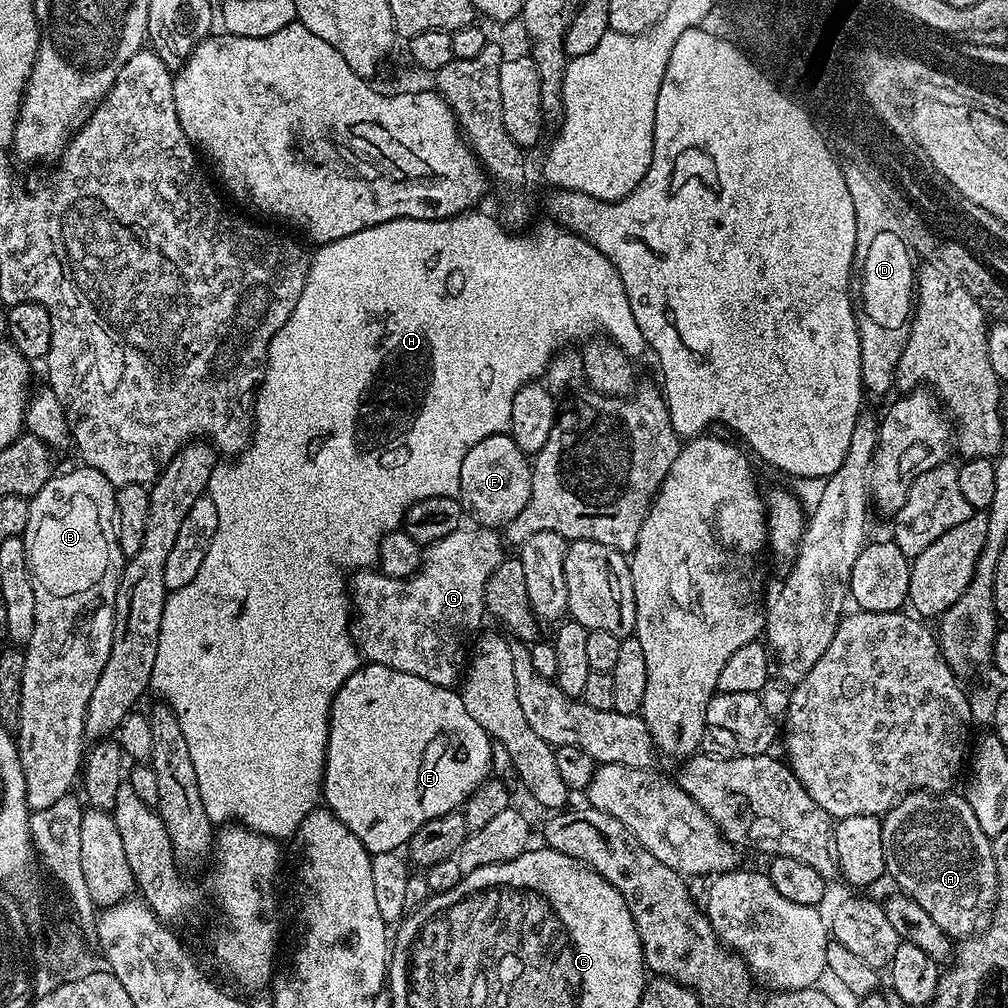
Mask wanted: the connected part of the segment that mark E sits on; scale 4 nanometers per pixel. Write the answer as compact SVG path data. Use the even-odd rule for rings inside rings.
M365 663L359 670L352 672L350 678L346 678L346 682L342 682L328 715L328 745L324 758L322 800L328 811L333 812L345 824L350 834L354 834L354 838L362 842L362 846L369 854L394 852L403 849L408 839L422 826L426 826L426 822L434 818L442 818L442 814L455 812L464 804L471 793L489 775L488 767L492 764L492 746L494 747L494 744L488 732L466 712L461 693L456 688L434 686L434 682L426 682L426 678L406 674L390 666Z

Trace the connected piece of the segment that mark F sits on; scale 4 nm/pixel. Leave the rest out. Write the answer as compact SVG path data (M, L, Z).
M503 432L490 438L482 438L470 450L466 450L466 458L462 458L462 474L460 475L460 495L465 513L477 524L487 528L503 529L530 502L532 493L532 466L530 456L520 450L510 435Z

